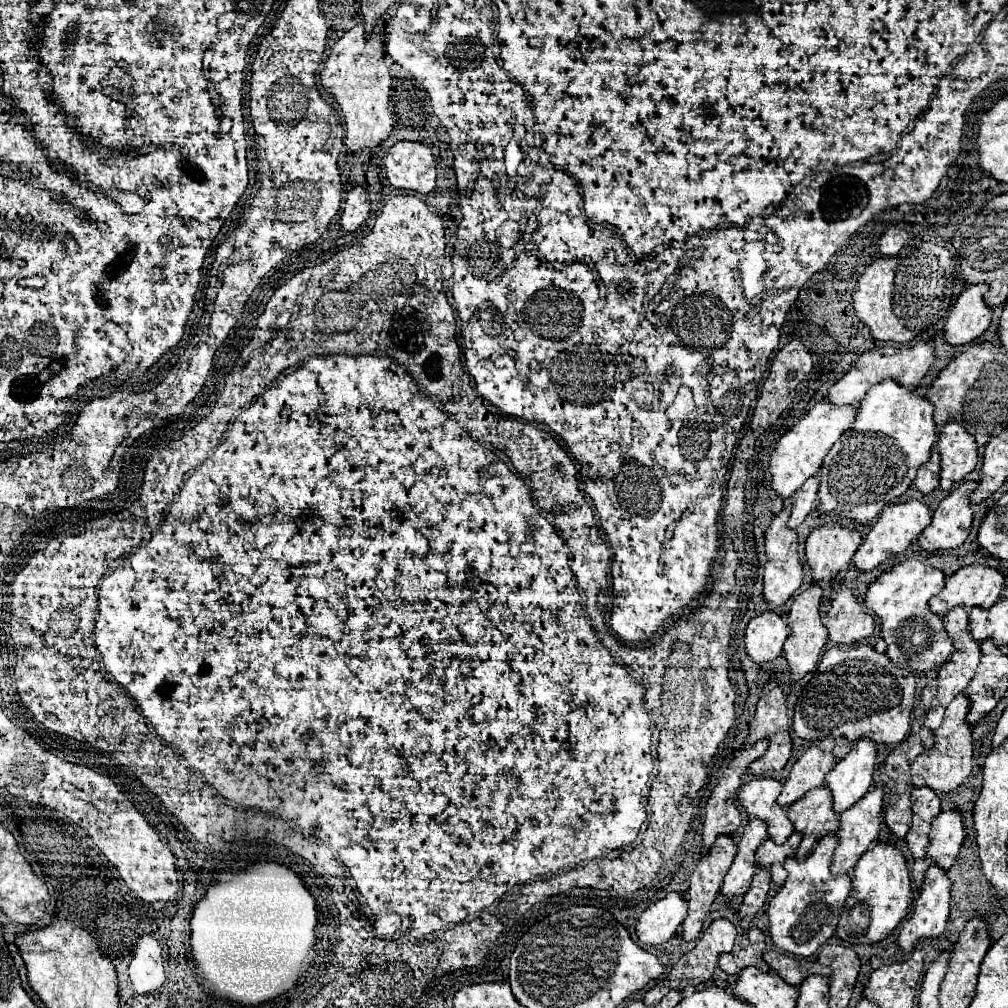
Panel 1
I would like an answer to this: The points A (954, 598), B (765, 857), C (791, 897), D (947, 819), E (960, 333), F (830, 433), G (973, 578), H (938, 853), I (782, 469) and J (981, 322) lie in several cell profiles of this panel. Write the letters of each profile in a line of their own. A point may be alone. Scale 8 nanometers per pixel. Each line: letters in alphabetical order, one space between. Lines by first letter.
A G
B
C
D H
E J
F I

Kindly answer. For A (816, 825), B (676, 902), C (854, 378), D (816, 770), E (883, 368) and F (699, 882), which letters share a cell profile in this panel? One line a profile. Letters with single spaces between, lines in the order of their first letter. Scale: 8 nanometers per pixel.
A
B
C E
D
F

